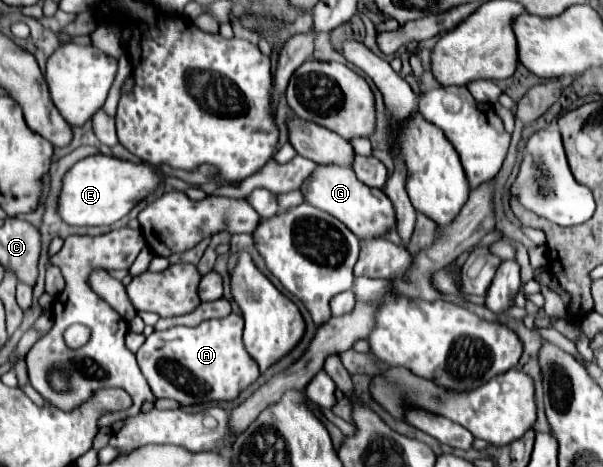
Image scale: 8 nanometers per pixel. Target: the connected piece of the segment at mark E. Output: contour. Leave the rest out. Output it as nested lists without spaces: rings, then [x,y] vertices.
[[[87,156],[71,166],[63,180],[57,200],[57,214],[69,226],[109,226],[129,214],[129,210],[149,196],[159,184],[159,176],[147,164],[131,164],[113,156]]]

